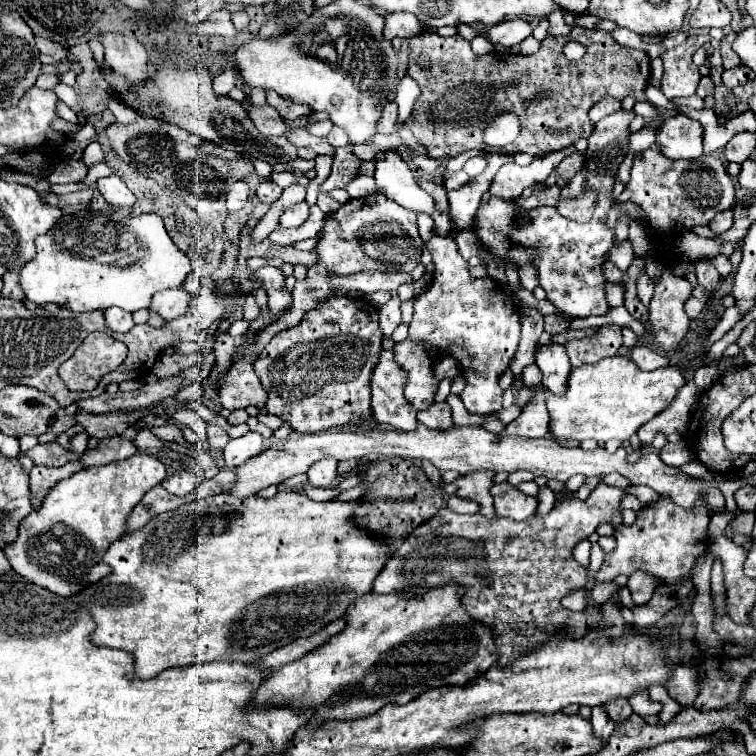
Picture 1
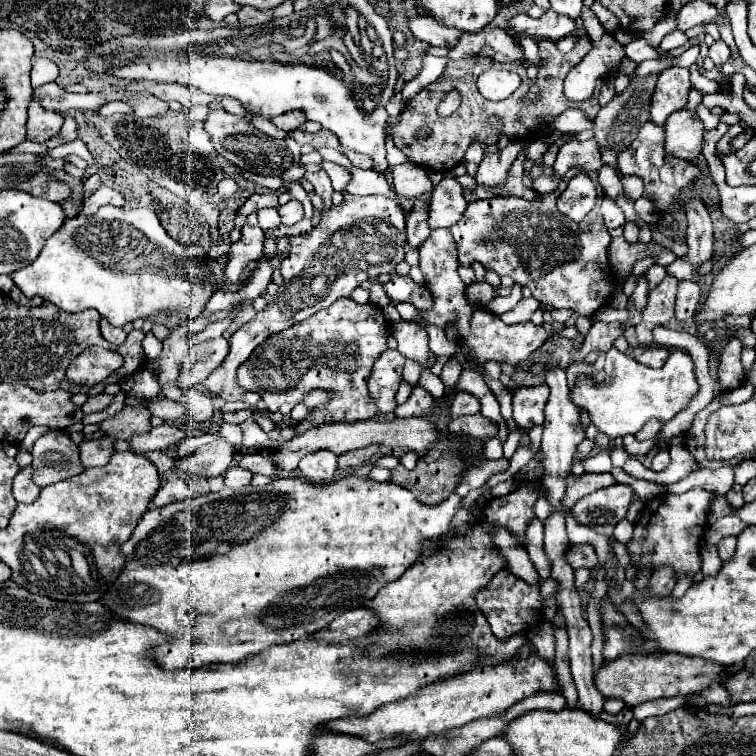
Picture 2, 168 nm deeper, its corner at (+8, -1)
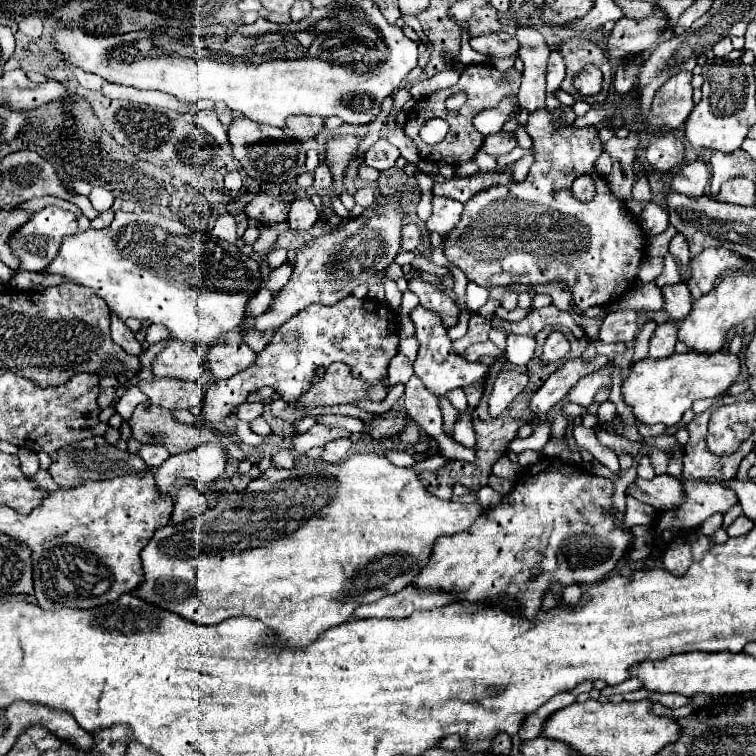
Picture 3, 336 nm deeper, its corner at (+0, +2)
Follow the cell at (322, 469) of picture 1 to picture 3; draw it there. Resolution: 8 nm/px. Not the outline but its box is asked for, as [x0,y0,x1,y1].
[323,438,353,462]

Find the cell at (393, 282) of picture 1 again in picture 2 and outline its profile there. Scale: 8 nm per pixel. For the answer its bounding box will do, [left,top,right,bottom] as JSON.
[383,275,431,309]

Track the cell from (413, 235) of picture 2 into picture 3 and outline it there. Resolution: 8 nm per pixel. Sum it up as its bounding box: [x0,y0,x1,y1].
[401,224,421,252]

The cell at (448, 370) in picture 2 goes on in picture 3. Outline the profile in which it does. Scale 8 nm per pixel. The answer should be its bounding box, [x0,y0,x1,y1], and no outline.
[445,388,467,412]

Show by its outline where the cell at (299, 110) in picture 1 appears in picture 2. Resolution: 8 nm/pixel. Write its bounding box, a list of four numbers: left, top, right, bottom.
[273,111,307,131]

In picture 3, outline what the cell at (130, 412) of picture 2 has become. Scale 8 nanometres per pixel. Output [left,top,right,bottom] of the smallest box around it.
[129,402,227,454]

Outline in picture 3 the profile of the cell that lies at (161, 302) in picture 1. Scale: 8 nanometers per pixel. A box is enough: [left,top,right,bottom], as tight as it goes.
[151,346,203,380]

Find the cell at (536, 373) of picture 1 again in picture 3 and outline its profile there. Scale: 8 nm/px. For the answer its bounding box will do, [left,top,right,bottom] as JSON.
[505,336,535,366]

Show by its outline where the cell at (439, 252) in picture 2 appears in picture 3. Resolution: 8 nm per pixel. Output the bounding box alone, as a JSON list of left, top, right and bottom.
[493,306,585,338]

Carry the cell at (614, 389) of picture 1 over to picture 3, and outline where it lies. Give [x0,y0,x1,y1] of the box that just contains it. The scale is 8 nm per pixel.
[623,352,741,426]

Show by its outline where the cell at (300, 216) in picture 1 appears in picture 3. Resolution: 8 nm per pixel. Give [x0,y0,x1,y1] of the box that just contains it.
[287,198,319,232]

